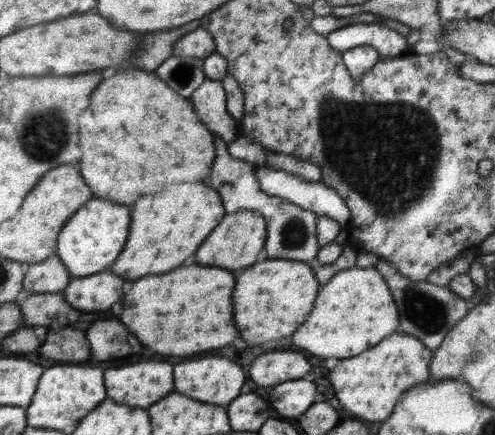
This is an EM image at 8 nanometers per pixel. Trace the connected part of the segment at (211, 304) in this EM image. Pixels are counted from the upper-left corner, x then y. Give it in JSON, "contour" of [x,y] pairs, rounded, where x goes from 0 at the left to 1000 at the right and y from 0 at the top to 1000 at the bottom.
{"contour":[[[362,614],[358,623],[333,632],[297,632],[281,641],[265,669],[248,687],[248,724],[244,738],[285,779],[285,789],[301,793],[305,802],[333,811],[333,816],[394,816],[442,798],[459,798],[471,779],[483,775],[483,756],[471,738],[471,664],[475,664],[475,632],[459,618],[442,614]]]}

